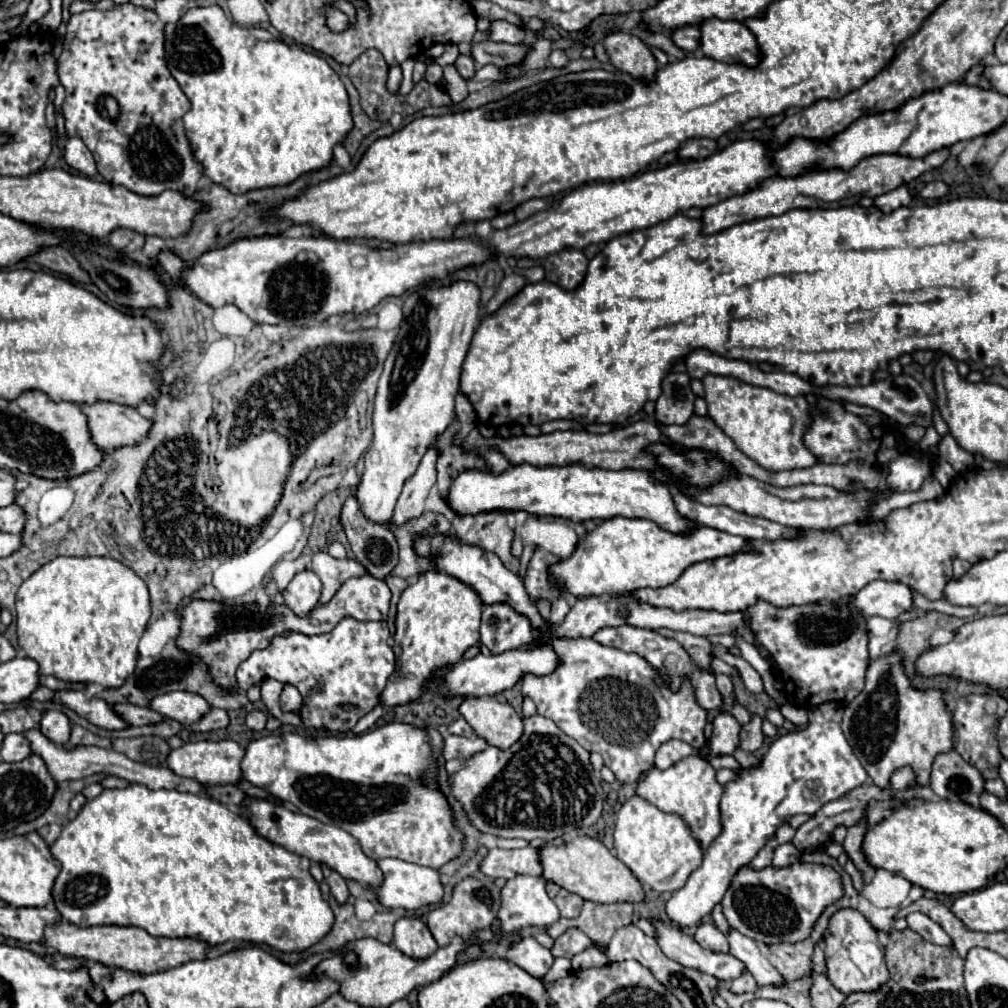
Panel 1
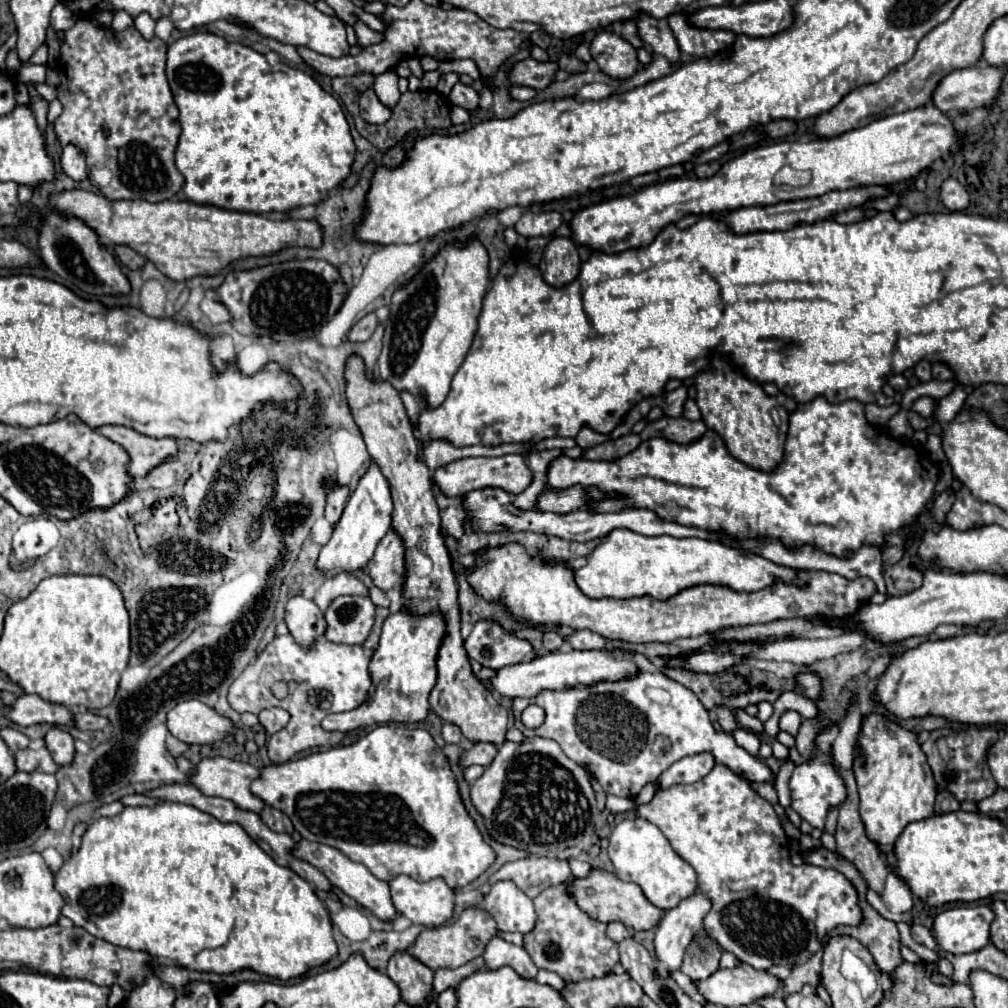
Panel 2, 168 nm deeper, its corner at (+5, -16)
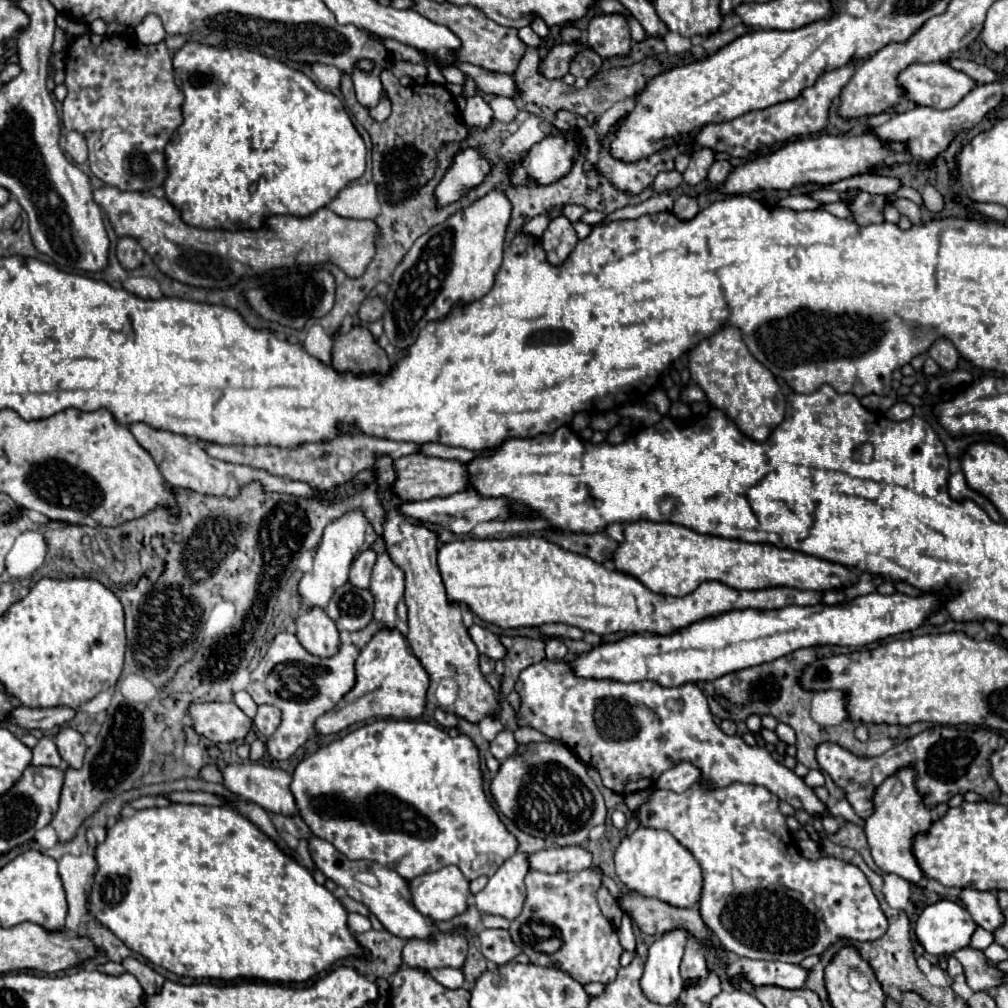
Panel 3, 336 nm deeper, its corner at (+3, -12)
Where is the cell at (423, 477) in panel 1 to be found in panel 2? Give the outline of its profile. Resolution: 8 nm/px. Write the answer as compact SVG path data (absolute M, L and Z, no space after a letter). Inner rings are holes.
M392 530L380 540L366 568L374 586L382 592L402 586L402 540L398 540Z

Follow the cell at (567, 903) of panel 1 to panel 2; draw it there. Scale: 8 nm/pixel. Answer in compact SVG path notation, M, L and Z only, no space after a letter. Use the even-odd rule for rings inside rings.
M568 882L542 890L534 898L534 906L538 920L534 928L528 934L524 934L524 950L530 954L532 962L538 968L556 972L568 984L604 978L612 972L614 964L618 962L618 944L606 936L606 924L590 918L586 912L578 908L574 896L568 892ZM550 944L556 946L552 954L546 952Z

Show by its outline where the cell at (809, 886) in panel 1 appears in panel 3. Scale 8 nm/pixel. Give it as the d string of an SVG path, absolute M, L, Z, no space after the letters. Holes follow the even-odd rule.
M696 782L682 794L656 790L650 800L640 806L640 824L668 830L698 860L704 876L698 908L700 916L720 944L736 956L800 964L806 956L822 954L838 938L876 940L888 928L886 916L862 870L830 856L806 860L786 826L786 818L778 808L778 798L764 786L732 782L730 786L714 788ZM736 870L746 878L748 890L738 890L734 882Z

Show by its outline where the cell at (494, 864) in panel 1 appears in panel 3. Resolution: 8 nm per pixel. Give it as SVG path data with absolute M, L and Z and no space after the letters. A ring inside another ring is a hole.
M564 846L540 850L528 856L530 870L554 874L554 872L572 872L592 866L592 854L580 846Z

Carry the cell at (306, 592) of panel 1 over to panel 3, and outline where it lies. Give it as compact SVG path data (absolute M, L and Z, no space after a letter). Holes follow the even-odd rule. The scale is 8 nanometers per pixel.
M308 608L296 618L296 636L310 654L320 658L336 654L340 644L336 624L322 608Z

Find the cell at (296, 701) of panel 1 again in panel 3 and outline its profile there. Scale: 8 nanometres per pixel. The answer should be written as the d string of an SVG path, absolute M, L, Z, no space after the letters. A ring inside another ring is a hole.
M258 706L254 726L268 738L272 736L272 732L276 732L276 728L280 726L280 720L282 720L282 712L276 706Z

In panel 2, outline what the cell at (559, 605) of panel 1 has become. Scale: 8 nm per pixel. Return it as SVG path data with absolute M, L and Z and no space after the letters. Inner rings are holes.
M554 630L544 632L544 648L546 648L546 652L556 652L562 646L564 646L564 638L562 636L558 636Z

